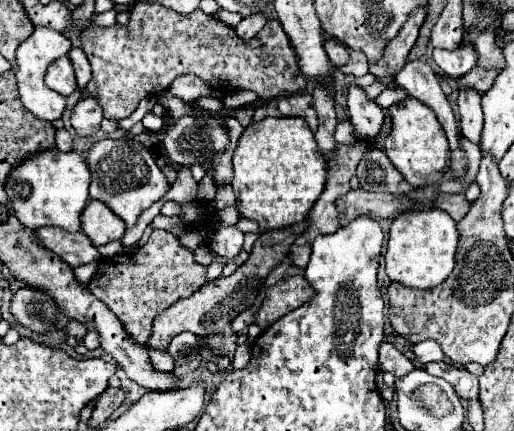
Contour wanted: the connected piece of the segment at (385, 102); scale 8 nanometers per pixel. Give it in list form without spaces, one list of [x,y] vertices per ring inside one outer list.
[[[394,87],[394,89],[384,89],[384,91],[378,95],[376,103],[378,103],[380,107],[388,109],[388,107],[392,107],[394,103],[398,103],[398,101],[404,101],[406,97],[408,97],[408,93],[406,93],[404,89],[400,89],[400,87]]]

